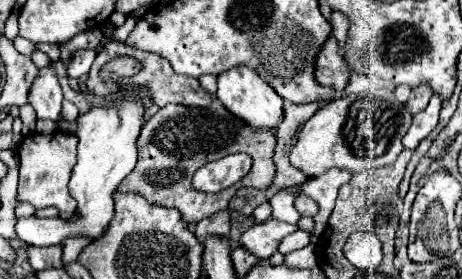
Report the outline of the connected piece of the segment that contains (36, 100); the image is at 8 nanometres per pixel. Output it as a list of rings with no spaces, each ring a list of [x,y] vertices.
[[[52,67],[40,69],[36,83],[30,89],[30,105],[36,109],[38,119],[52,119],[60,131],[74,133],[78,131],[78,121],[66,121],[62,117],[62,89],[54,75]]]

